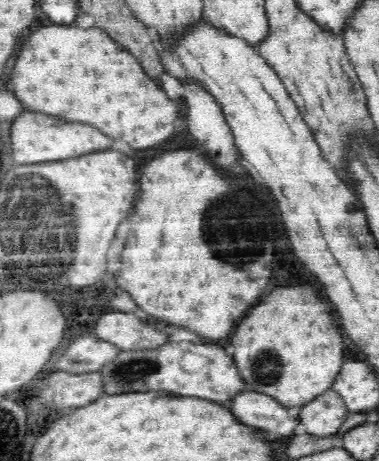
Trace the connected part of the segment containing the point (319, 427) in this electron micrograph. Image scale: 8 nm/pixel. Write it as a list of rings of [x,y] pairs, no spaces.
[[[330,389],[301,408],[298,422],[314,439],[324,440],[338,434],[347,416],[342,399]]]

